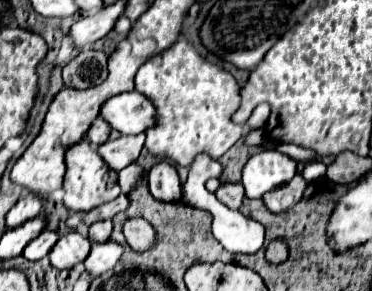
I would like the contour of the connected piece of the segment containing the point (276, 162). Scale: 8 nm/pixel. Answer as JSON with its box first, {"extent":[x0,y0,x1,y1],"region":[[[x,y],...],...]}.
{"extent":[242,151,296,199],"region":[[[262,151],[256,153],[248,159],[248,163],[242,169],[242,185],[246,189],[246,197],[248,199],[260,199],[266,191],[272,191],[280,185],[286,185],[292,177],[296,175],[296,161],[290,159],[288,155],[280,153],[280,151]]]}

